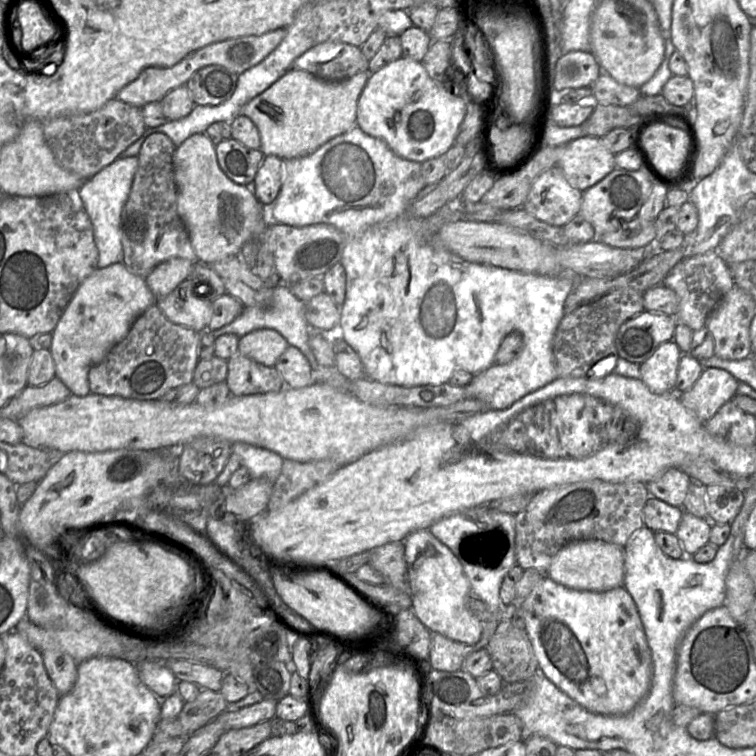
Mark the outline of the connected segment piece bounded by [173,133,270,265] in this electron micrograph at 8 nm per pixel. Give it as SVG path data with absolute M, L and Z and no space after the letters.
M197 133L179 145L173 155L174 177L177 186L177 211L185 224L199 262L214 262L238 255L251 237L259 237L270 223L269 206L264 206L255 196L251 186L232 181L218 164L215 145L205 133Z

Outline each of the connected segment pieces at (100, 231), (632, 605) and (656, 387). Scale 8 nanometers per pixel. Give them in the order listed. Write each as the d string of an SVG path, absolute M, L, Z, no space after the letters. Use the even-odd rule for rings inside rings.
M138 156L118 158L79 188L80 197L92 222L98 248L98 268L123 262L121 214L129 197L133 179L138 168Z
M544 576L531 592L531 594L520 606L514 606L513 604L511 604L510 606L503 606L502 604L500 610L494 610L483 600L481 600L477 595L472 594L471 591L471 593L468 595L468 609L476 618L478 618L478 620L482 624L497 623L498 625L498 622L501 620L501 618L512 618L512 616L521 616L524 619L525 631L532 643L535 656L539 663L540 671L558 688L560 688L572 699L578 702L581 706L591 712L604 715L627 714L639 704L639 702L646 696L650 689L653 674L652 652L637 605L630 595L629 591L624 586L619 586L611 590L602 592L584 591L566 587L555 582L549 576Z
M674 340L662 343L640 366L641 380L656 394L673 392L683 353Z

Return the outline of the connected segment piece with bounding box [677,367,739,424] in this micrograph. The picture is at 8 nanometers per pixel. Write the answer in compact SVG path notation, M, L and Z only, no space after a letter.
M704 368L698 381L688 391L677 393L681 403L702 422L709 421L718 410L736 394L739 381L729 372L720 368Z

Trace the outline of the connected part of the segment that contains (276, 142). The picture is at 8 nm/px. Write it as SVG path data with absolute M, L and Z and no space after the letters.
M290 69L267 90L247 102L241 109L241 115L249 117L256 125L261 138L260 149L265 156L275 155L281 159L306 156L330 139L357 126L357 102L369 74L369 71L364 71L342 81L327 82L308 71Z

